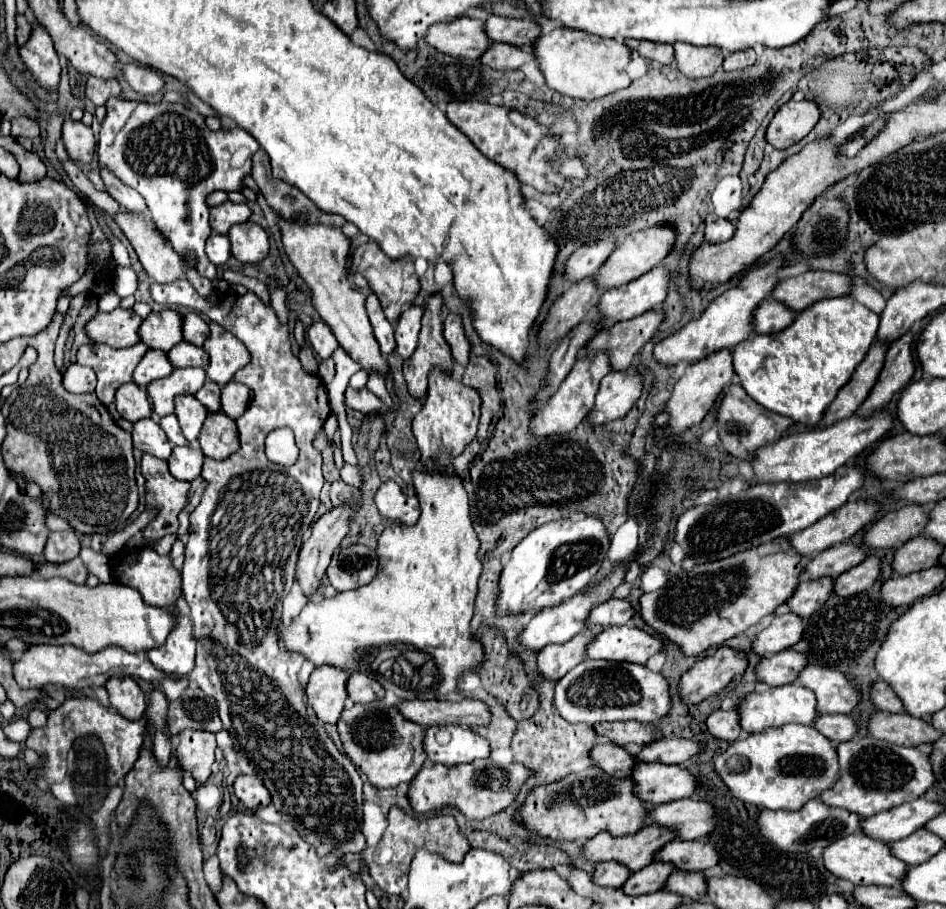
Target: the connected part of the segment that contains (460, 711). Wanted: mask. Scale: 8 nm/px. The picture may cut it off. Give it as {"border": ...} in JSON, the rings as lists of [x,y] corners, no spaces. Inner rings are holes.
{"border":[[[405,700],[399,710],[407,720],[429,726],[487,726],[491,720],[489,706],[481,700]]]}

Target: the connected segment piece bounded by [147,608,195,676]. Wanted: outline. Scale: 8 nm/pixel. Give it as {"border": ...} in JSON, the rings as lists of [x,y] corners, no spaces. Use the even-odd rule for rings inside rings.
{"border":[[[177,608],[171,610],[175,616],[175,628],[167,636],[165,644],[147,650],[149,660],[163,672],[185,676],[195,666],[195,638],[191,620]]]}

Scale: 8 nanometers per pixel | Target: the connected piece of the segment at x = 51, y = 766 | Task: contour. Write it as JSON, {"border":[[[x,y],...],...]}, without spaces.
{"border":[[[69,698],[63,702],[61,708],[49,712],[49,722],[45,728],[32,729],[25,745],[45,756],[47,754],[47,770],[41,770],[35,776],[35,782],[41,790],[49,790],[51,784],[59,784],[69,776],[69,756],[73,756],[73,742],[77,738],[85,736],[97,736],[105,750],[105,786],[111,790],[117,786],[121,778],[127,776],[127,772],[133,768],[135,760],[139,758],[139,752],[143,750],[143,742],[147,736],[147,718],[143,716],[137,722],[125,720],[117,712],[111,712],[109,708],[101,706],[93,698]]]}

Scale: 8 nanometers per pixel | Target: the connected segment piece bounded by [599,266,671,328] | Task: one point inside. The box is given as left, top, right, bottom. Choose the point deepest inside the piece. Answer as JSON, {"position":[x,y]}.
{"position":[649,291]}

